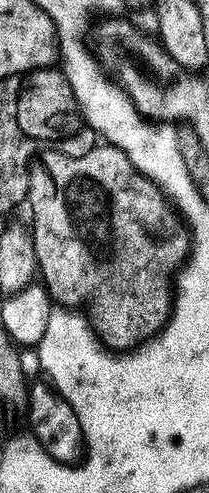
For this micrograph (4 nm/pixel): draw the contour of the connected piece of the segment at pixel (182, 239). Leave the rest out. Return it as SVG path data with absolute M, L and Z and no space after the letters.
M111 146L103 147L92 148L89 152L82 153L81 156L67 156L64 152L48 152L41 164L33 163L31 165L26 201L27 207L32 207L30 235L32 245L36 251L39 275L44 275L42 283L47 288L48 294L53 301L57 305L78 306L81 304L85 308L83 311L86 313L87 319L92 327L96 329L96 335L99 336L100 343L105 348L109 350L135 350L141 344L151 340L153 336L159 334L168 323L168 318L171 316L174 307L174 281L177 279L184 261L190 255L190 236L182 227L173 205L166 199L160 187L141 175L130 162L130 158L126 158L126 154L122 154L122 150Z

